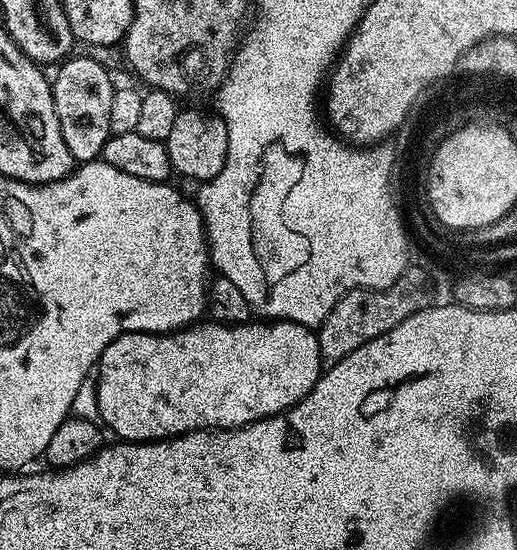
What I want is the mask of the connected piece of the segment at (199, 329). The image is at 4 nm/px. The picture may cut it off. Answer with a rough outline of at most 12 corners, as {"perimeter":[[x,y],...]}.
{"perimeter":[[285,319],[130,331],[94,371],[126,443],[245,427],[322,374]]}

